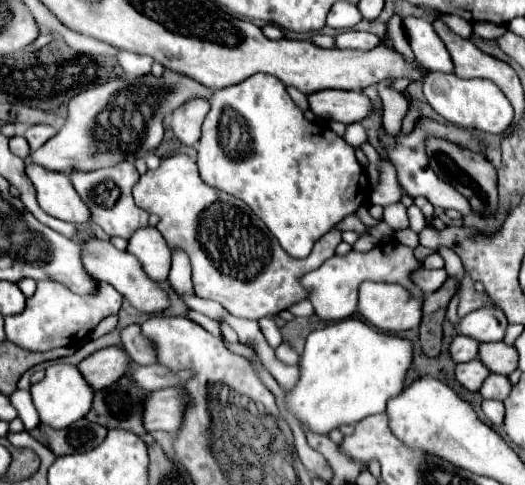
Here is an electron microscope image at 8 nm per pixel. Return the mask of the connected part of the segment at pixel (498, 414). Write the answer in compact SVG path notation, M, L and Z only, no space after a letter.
M483 401L483 413L489 417L493 425L503 425L505 419L505 407L501 401Z

